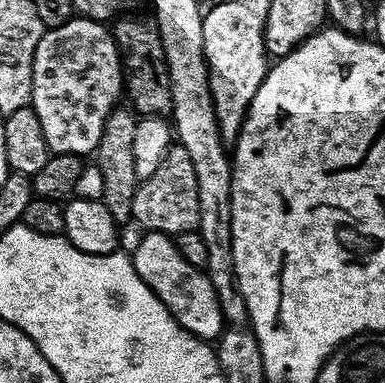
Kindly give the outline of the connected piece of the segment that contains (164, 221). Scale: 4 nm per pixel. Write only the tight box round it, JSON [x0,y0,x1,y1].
[132,145,200,237]

